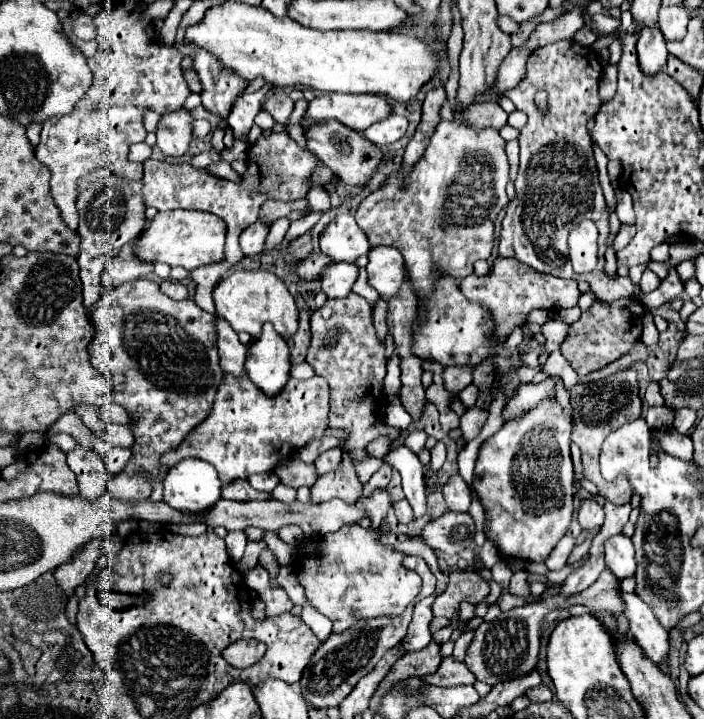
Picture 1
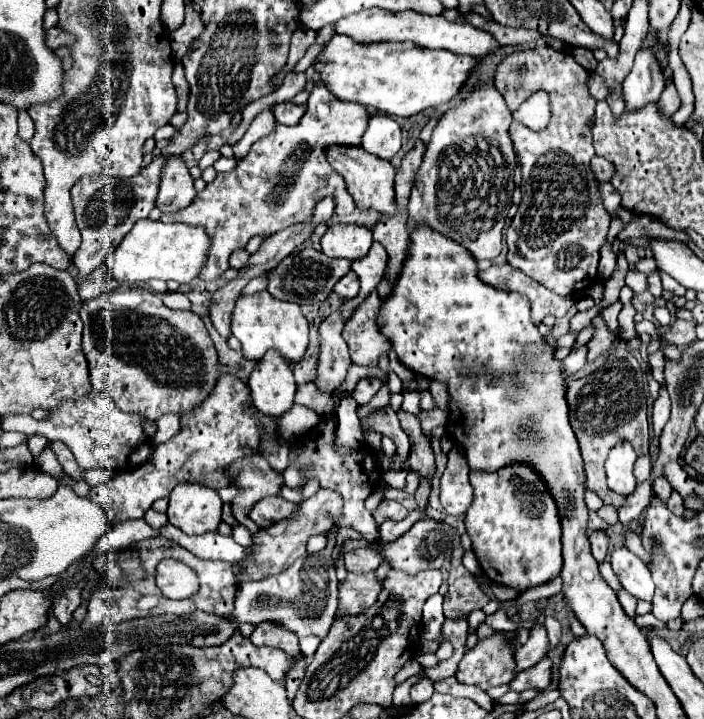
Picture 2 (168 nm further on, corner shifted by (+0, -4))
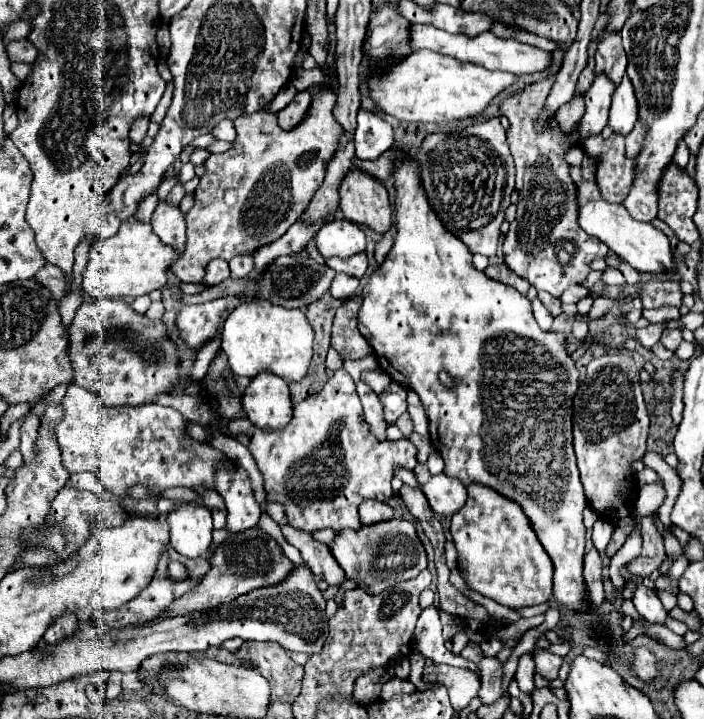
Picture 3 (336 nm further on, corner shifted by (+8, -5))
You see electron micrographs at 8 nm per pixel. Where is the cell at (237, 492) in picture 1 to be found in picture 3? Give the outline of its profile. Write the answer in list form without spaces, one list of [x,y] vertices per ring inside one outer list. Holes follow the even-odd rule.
[[[285,524],[281,526],[281,530],[285,540],[301,552],[305,564],[315,576],[321,576],[329,586],[341,586],[345,582],[345,572],[337,566],[337,562],[333,562],[333,556],[329,554],[329,550],[325,550],[323,542],[315,542],[311,534],[293,530]]]

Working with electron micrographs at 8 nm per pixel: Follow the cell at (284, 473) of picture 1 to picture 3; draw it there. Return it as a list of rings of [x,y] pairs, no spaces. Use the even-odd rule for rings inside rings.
[[[69,384],[67,394],[63,396],[63,406],[65,406],[65,418],[57,424],[55,438],[61,448],[63,456],[63,466],[69,470],[69,474],[77,472],[93,472],[99,482],[113,494],[123,494],[127,488],[145,482],[149,484],[155,492],[171,486],[185,486],[185,488],[195,488],[199,484],[211,488],[213,486],[213,462],[221,458],[225,462],[225,454],[211,448],[209,444],[199,444],[191,440],[185,434],[187,422],[175,408],[165,408],[159,404],[143,404],[143,406],[105,406],[105,402],[77,386]]]

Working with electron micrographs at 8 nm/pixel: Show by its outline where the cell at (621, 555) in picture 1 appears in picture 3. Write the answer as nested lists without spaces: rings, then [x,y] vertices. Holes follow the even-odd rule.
[[[637,586],[637,592],[633,596],[633,604],[637,612],[649,622],[649,624],[659,624],[665,626],[667,620],[667,610],[663,608],[661,600],[645,586]]]

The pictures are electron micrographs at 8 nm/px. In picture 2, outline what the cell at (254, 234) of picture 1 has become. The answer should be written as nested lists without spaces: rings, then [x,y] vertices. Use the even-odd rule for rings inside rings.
[[[237,249],[237,251],[233,251],[233,255],[231,255],[229,263],[231,263],[231,267],[237,267],[237,269],[243,269],[243,267],[247,265],[249,257],[251,257],[251,253],[249,253],[247,249]]]

